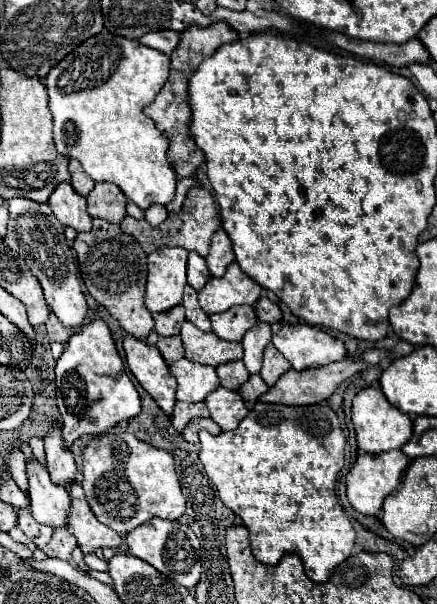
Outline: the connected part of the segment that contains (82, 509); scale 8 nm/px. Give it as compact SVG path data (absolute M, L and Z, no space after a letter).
M71 484L69 486L69 496L71 496L71 514L69 514L69 532L77 538L77 544L83 554L93 554L99 548L115 548L119 550L123 544L123 538L103 526L95 514L91 512L81 484Z

